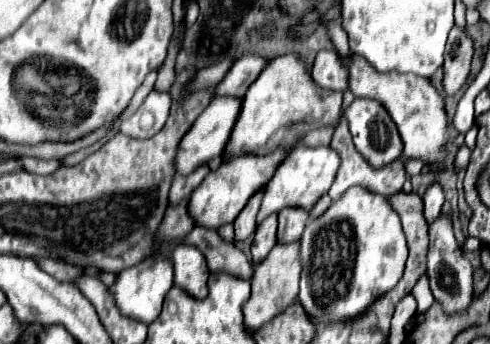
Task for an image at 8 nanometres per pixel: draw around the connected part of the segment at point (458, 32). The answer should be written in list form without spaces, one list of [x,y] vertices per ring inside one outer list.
[[[452,27],[446,53],[444,53],[444,91],[454,95],[470,73],[470,61],[474,55],[474,41],[464,27]]]

